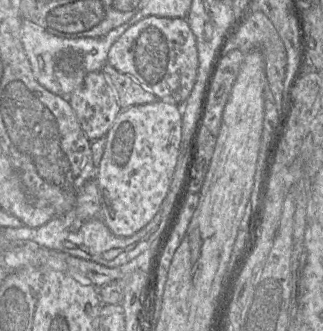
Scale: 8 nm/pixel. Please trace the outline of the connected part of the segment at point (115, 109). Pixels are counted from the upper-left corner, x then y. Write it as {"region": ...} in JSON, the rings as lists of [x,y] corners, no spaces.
{"region":[[[102,71],[88,73],[67,100],[91,142],[104,137],[122,111],[115,91]]]}

